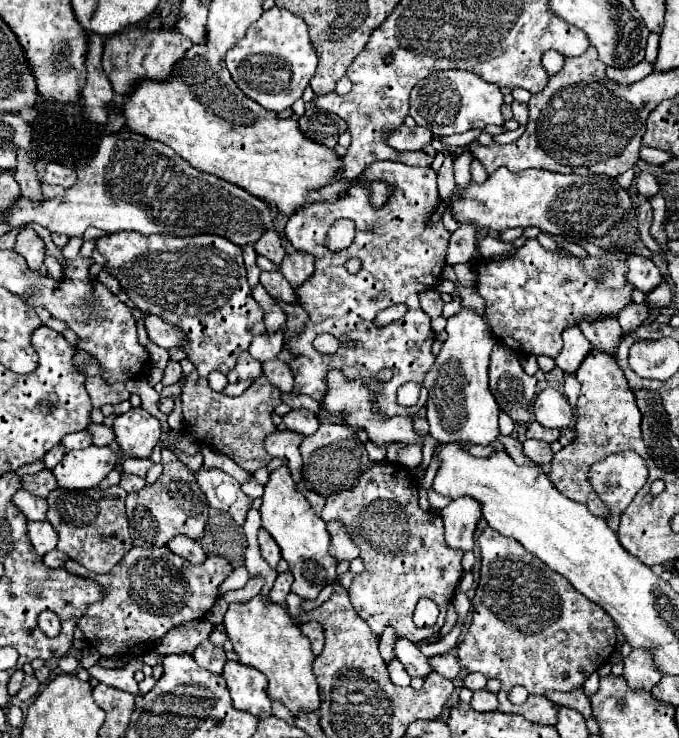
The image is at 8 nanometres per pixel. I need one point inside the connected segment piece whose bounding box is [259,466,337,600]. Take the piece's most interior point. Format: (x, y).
(302, 536)

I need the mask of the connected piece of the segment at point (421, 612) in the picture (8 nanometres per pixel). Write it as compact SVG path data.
M421 598L417 608L415 608L413 622L417 626L431 626L437 622L437 616L439 616L439 606L429 598Z

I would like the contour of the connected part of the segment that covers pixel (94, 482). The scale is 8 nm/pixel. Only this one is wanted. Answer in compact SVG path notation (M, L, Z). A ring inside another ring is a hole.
M91 444L85 450L67 452L61 466L53 468L57 484L67 490L97 488L99 482L115 468L115 454L107 446Z

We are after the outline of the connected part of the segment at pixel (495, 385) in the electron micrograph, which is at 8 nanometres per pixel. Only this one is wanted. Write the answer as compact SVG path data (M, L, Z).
M497 342L491 352L489 388L501 410L505 410L515 424L525 424L531 418L529 404L535 398L537 378L525 374L517 354Z

